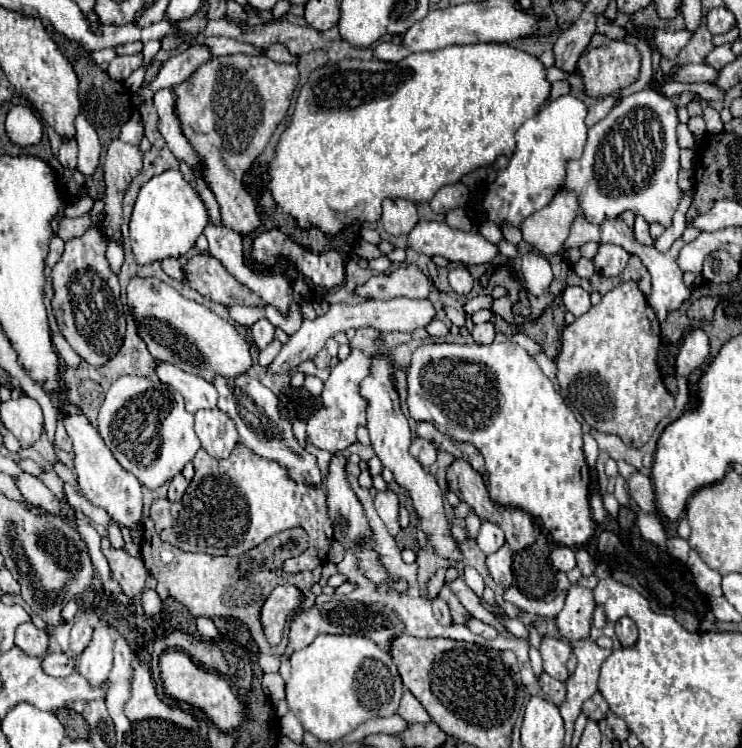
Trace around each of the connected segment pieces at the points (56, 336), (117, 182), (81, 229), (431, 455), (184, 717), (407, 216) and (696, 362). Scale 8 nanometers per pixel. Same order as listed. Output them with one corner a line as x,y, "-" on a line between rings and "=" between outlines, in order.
52,332
52,344
58,352
58,356
72,368
72,366
78,366
82,362
82,358
70,348
70,344
64,340
64,336
60,332
=
112,140
112,144
108,146
106,152
106,160
104,160
104,182
106,182
106,216
102,220
102,232
108,238
118,238
120,244
123,244
123,237
120,236
120,222
123,222
122,202
124,198
124,190
126,186
132,182
132,178
138,174
138,170
142,168
142,152
138,150
138,146
132,144
124,144
122,140
=
60,208
60,226
58,226
58,230
54,232
54,236
60,236
60,238
66,242
66,240
70,240
70,238
74,238
74,236
84,234
90,226
92,226
92,222
90,222
88,214
78,216
78,218
70,218
70,216
64,214
64,208
=
414,438
414,444
410,446
410,454
414,454
414,458
422,466
430,466
436,462
436,446
424,438
=
144,654
138,656
138,664
134,668
132,696
124,706
124,714
130,722
146,720
146,718
160,718
160,720
168,720
172,724
178,724
186,730
198,730
198,722
192,714
178,710
178,708
170,708
156,696
154,680
148,672
=
386,198
382,202
382,224
384,230
392,236
406,236
418,222
416,214
416,204
408,200
390,200
=
700,328
692,330
684,338
684,344
682,344
680,352
678,352
676,374
688,378
690,372
694,368
698,368
708,358
708,352
710,352
710,346
708,346
708,336
704,334
704,330
700,330

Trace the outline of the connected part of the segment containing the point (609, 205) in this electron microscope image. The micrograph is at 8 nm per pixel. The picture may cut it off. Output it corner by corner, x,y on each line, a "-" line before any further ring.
646,88
636,94
630,94
622,98
618,106
612,108
612,112
600,120
596,126
588,130
588,140
582,152
580,160
572,160
566,166
566,184
564,188
574,190
580,198
580,212
590,222
604,222
606,218
616,218
624,210
632,210
634,214
644,216
650,224
660,222
664,226
672,224
674,210
678,208
680,200
680,188
676,184
678,180
678,154
680,148
676,144
676,126
678,126
678,114
676,104
668,100
666,96

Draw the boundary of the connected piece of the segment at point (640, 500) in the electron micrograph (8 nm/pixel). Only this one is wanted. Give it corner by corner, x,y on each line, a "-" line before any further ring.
634,472
626,482
628,482
630,498
640,506
640,510
648,512
648,514
654,514
656,512
656,504
654,504
652,480
642,472

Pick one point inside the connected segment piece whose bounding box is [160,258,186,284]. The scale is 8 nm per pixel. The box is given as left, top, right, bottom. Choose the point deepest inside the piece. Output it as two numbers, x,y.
170,265

